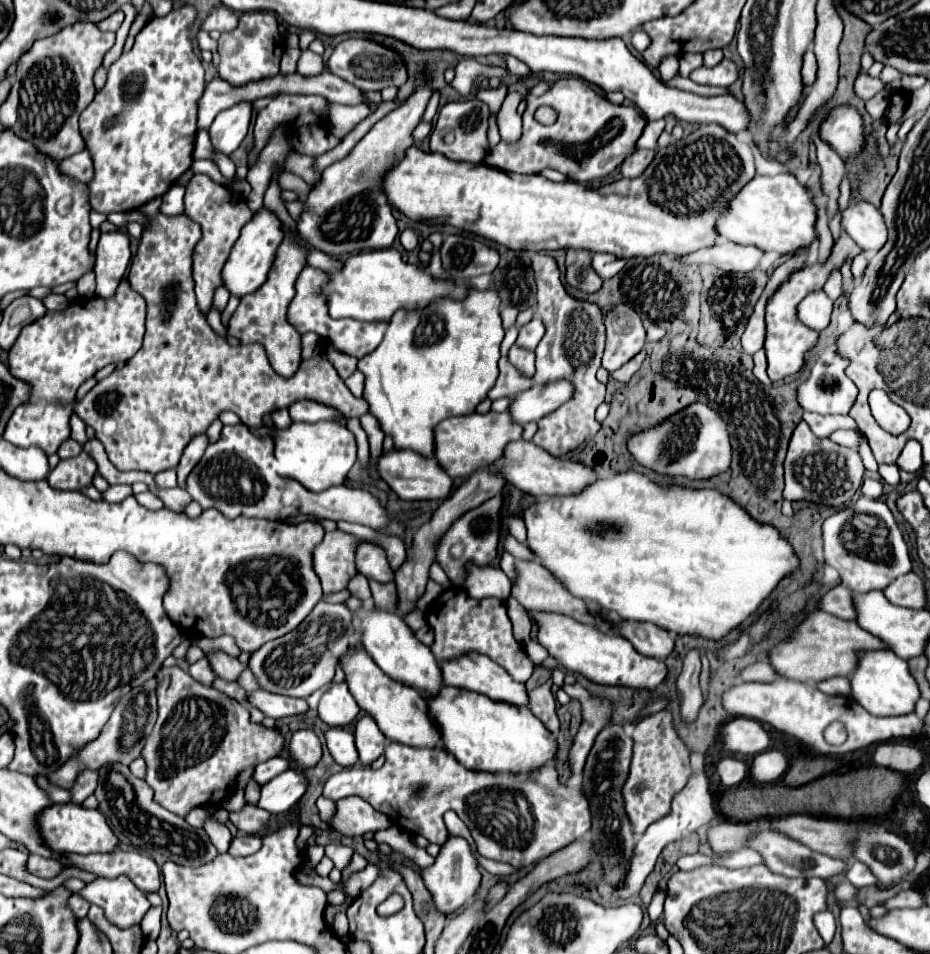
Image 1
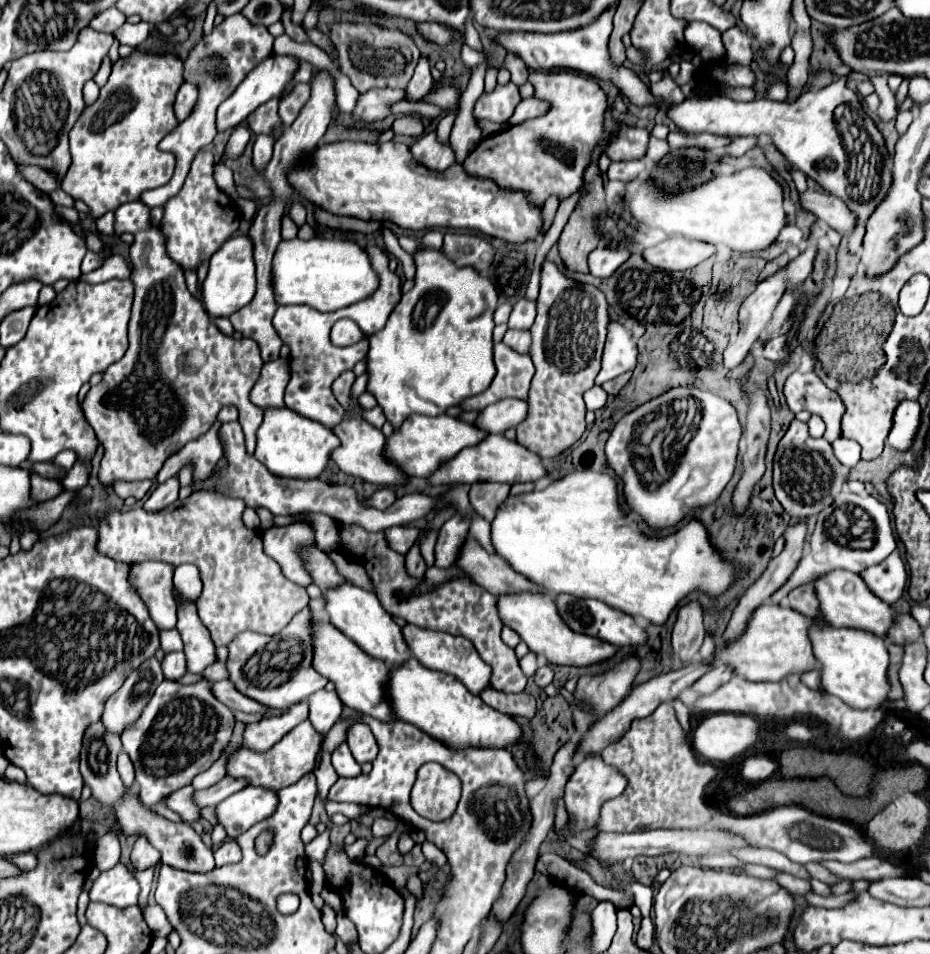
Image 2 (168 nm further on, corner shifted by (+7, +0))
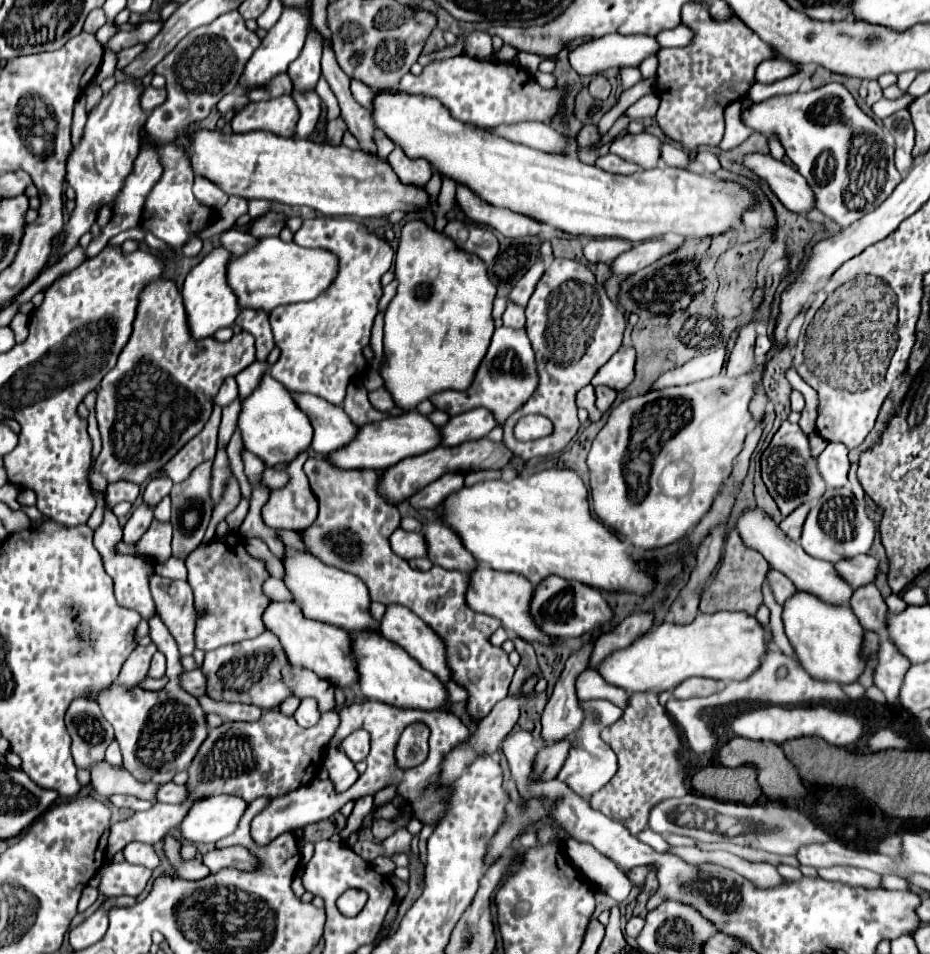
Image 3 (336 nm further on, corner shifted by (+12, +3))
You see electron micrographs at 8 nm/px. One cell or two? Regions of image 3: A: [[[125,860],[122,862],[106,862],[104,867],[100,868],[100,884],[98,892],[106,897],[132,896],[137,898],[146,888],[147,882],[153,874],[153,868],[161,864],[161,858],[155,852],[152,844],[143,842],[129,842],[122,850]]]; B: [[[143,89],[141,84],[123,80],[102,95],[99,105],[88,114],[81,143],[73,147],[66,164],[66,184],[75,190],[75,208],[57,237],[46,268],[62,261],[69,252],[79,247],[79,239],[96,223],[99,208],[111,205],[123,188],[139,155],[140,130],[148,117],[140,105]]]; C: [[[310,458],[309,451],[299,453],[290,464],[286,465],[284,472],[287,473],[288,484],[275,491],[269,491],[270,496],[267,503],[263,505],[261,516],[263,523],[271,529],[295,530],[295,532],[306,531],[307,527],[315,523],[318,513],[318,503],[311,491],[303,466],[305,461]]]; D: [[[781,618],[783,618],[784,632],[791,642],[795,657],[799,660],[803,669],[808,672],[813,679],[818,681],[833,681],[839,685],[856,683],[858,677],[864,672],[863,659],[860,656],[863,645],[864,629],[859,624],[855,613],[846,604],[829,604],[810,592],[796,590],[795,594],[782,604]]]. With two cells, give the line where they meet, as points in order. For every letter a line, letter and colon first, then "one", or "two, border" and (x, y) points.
A: two, border (124, 860), (138, 863), (152, 868)
B: one
C: one
D: one

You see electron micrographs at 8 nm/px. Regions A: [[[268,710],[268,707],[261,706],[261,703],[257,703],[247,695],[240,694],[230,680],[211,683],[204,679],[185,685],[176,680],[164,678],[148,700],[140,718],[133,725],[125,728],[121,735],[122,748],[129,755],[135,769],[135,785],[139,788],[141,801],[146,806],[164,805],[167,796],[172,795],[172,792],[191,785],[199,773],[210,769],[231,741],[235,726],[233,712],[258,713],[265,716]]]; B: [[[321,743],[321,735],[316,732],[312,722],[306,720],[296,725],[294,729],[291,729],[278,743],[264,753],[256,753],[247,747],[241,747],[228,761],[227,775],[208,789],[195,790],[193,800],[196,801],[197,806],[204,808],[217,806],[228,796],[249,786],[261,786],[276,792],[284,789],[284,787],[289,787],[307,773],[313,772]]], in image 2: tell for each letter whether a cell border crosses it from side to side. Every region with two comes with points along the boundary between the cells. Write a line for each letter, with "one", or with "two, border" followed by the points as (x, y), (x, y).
A: two, border (211, 683), (211, 693), (233, 711)
B: two, border (227, 775), (244, 777), (250, 785)

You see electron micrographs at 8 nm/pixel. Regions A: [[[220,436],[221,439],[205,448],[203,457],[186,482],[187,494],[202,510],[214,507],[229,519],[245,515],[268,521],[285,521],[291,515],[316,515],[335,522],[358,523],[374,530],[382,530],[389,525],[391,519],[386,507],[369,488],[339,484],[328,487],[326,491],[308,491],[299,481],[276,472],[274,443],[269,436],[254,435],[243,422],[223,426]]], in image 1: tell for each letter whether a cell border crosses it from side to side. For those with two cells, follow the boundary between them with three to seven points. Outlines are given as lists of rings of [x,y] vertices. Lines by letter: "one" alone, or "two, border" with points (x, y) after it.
A: one

